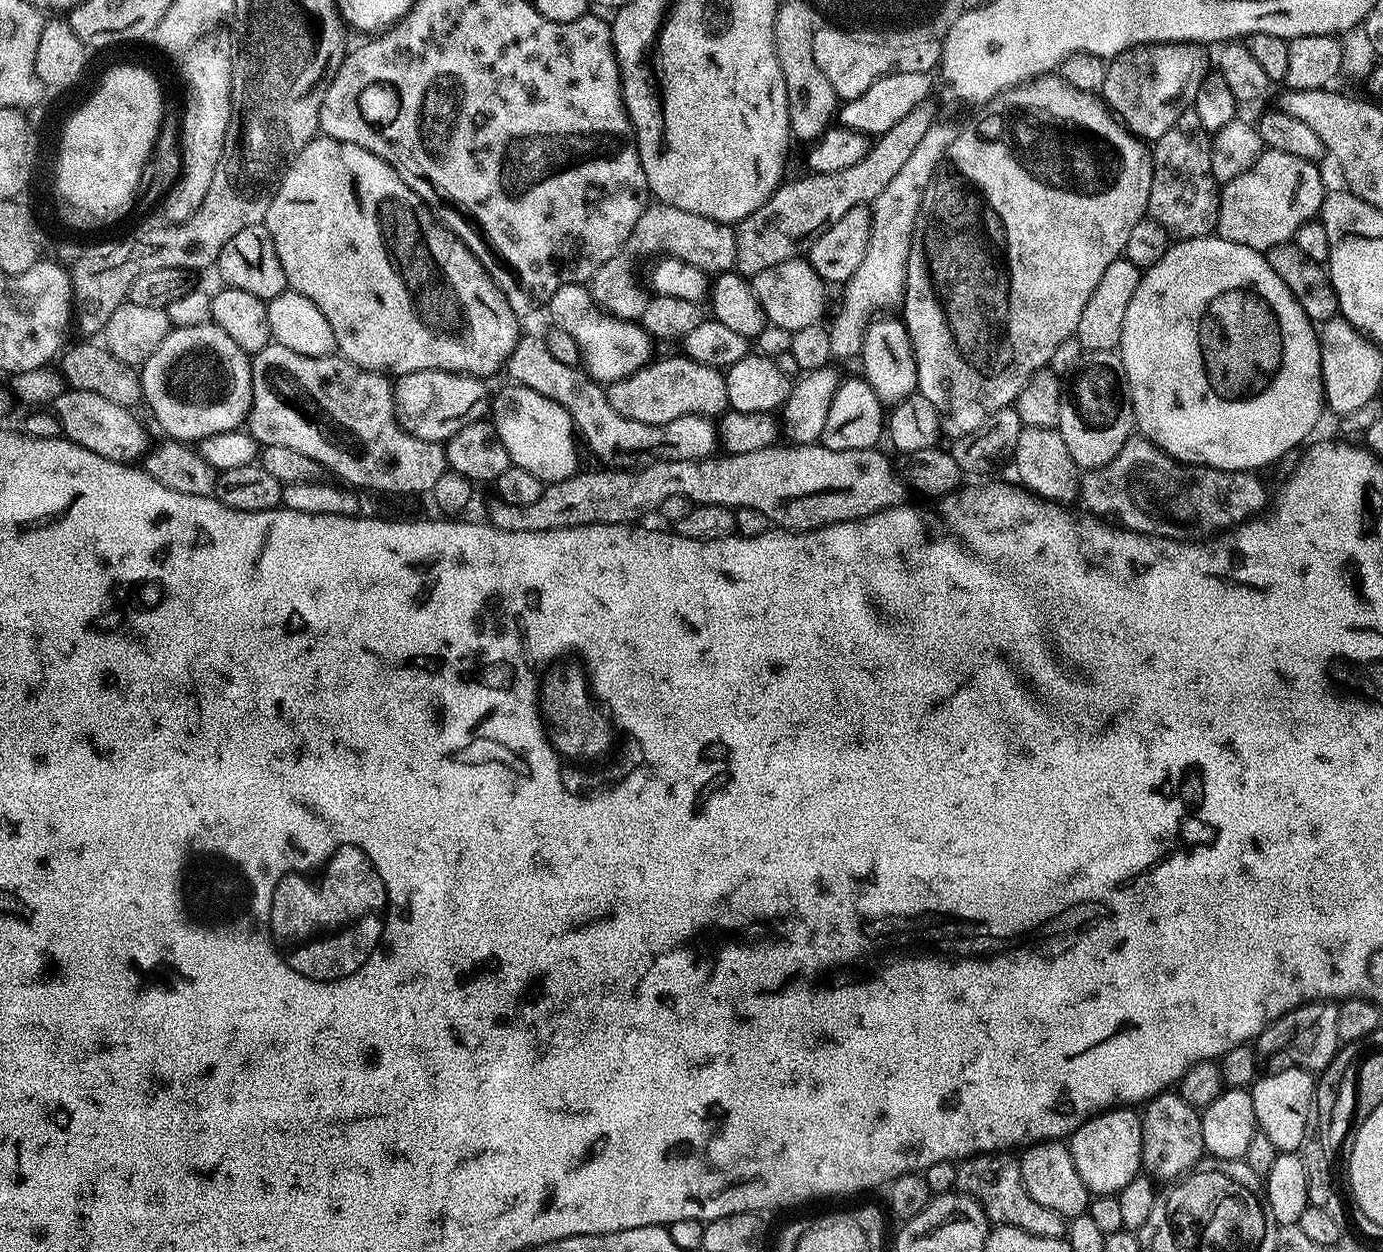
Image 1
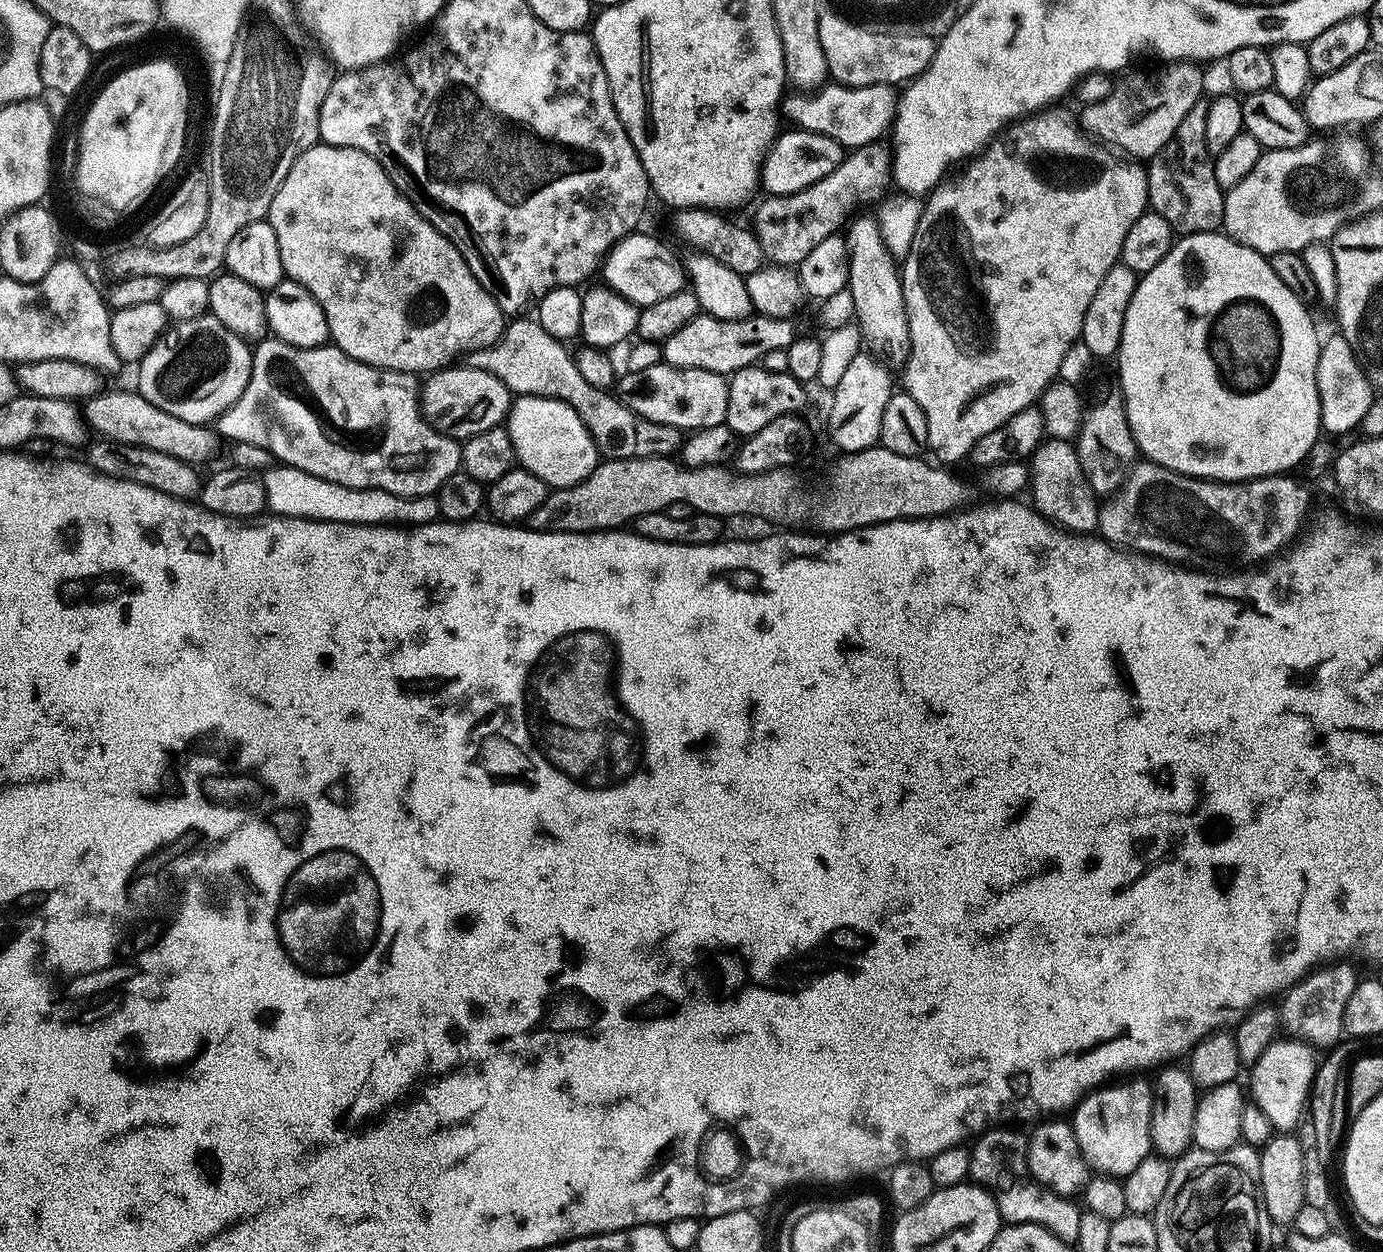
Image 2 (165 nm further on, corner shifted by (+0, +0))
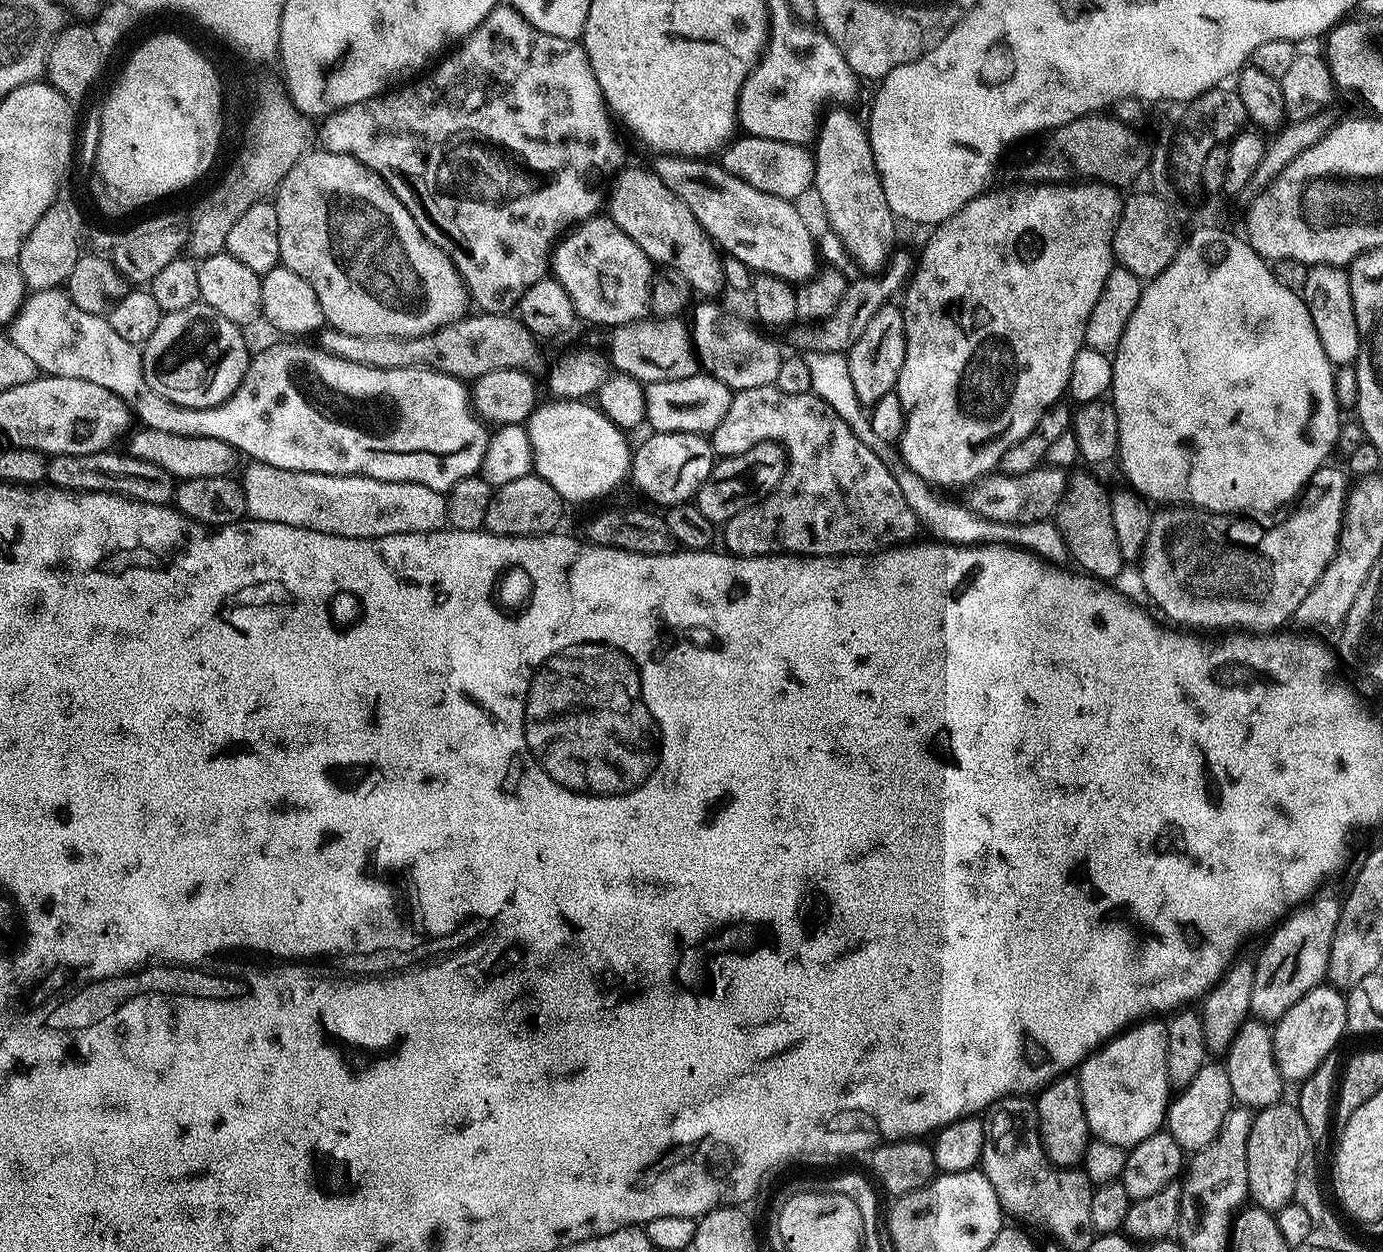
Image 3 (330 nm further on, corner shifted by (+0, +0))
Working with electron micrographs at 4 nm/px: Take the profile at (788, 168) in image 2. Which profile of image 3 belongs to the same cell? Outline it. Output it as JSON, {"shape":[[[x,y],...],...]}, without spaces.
{"shape":[[[741,135],[723,149],[722,167],[742,182],[783,200],[799,201],[804,191],[813,187],[816,179],[816,161],[805,145],[774,142],[770,138]]]}

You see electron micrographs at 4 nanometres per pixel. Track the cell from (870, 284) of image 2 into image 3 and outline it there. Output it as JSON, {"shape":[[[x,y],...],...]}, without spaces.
{"shape":[[[836,110],[832,117],[825,119],[818,130],[814,141],[814,159],[816,161],[816,179],[814,193],[824,207],[824,216],[832,227],[834,235],[840,239],[842,247],[848,251],[848,256],[861,268],[864,274],[883,273],[890,259],[888,247],[892,244],[892,231],[895,230],[897,221],[892,211],[888,209],[884,187],[880,175],[876,172],[876,163],[872,157],[872,147],[868,141],[865,125],[860,124],[852,116],[847,116],[847,111]]]}

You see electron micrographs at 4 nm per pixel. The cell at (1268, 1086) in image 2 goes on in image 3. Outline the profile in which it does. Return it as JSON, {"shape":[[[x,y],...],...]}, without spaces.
{"shape":[[[1331,986],[1311,988],[1271,1029],[1272,1054],[1280,1075],[1288,1082],[1314,1075],[1320,1063],[1335,1050],[1336,1043],[1346,1036],[1347,1026],[1345,993]]]}

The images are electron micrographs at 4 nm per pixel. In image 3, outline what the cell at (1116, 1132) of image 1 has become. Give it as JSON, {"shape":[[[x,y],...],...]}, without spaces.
{"shape":[[[1148,1018],[1113,1036],[1084,1059],[1078,1079],[1088,1131],[1095,1139],[1129,1149],[1165,1127],[1170,1103],[1167,1045],[1167,1023],[1160,1018]]]}

